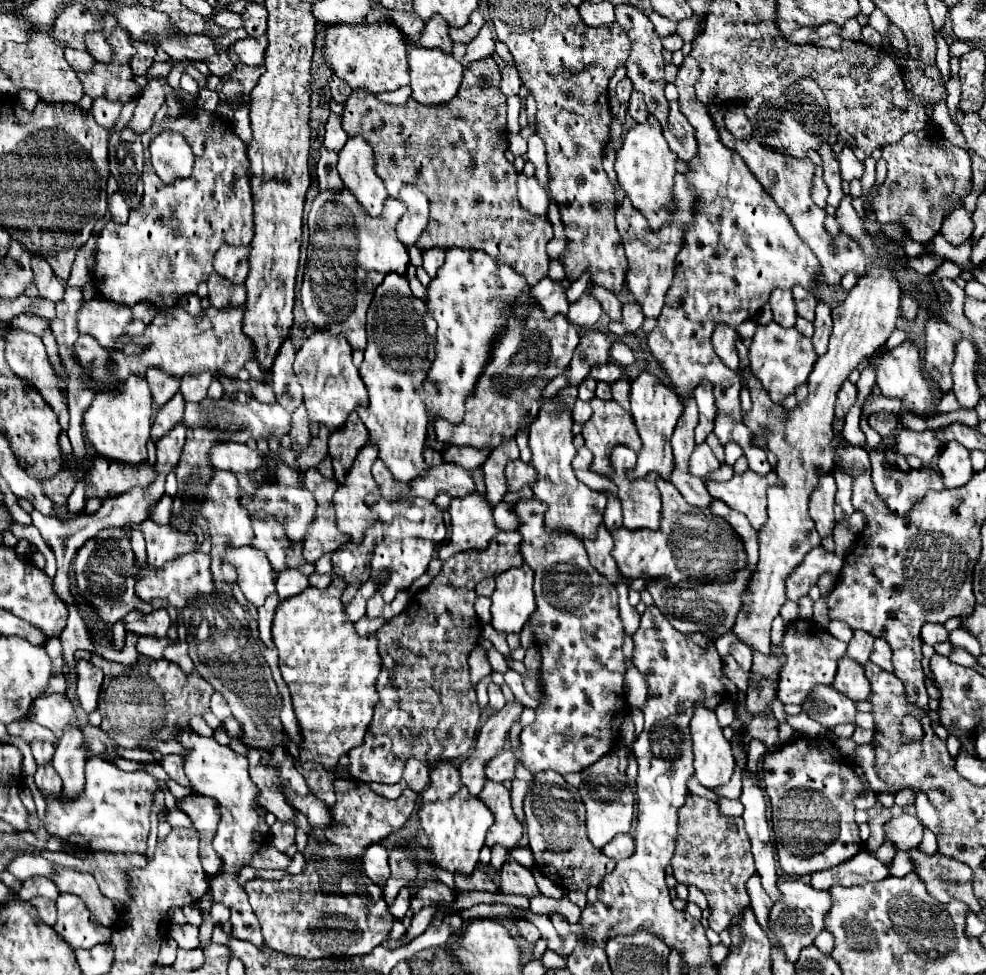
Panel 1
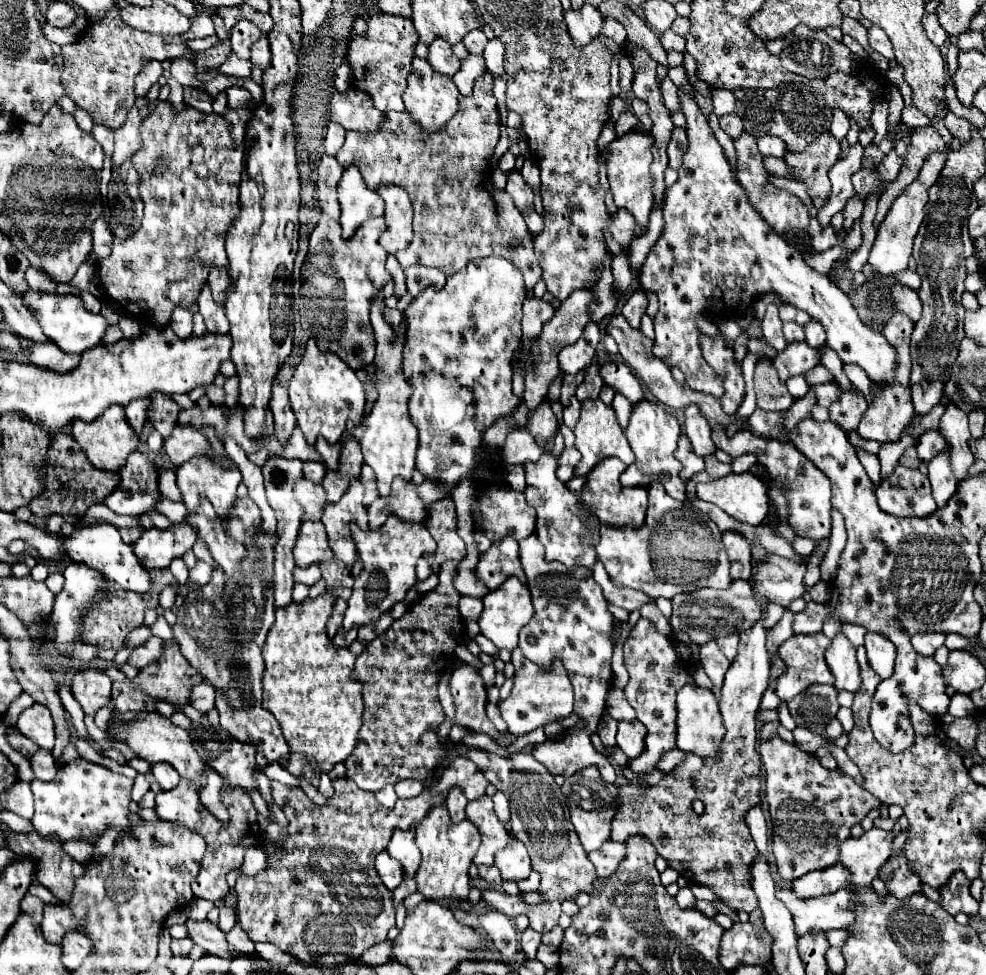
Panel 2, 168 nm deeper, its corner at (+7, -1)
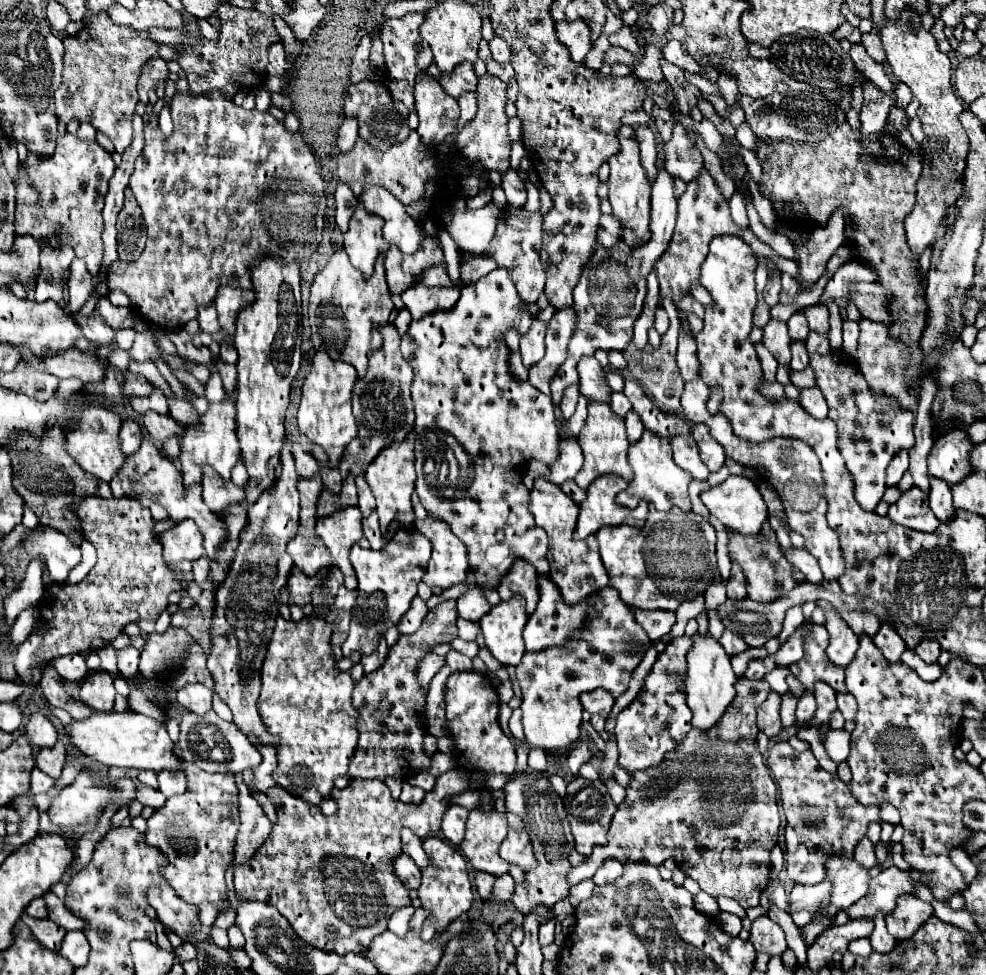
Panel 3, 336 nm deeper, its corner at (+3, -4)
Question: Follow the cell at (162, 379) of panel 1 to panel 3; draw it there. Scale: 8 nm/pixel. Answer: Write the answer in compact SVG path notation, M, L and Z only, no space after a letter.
M125 419L123 427L121 427L121 449L127 455L133 455L139 445L143 441L143 433L141 433L141 425L135 419Z

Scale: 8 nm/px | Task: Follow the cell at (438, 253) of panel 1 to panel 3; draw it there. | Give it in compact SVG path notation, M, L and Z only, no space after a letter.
M411 285L401 293L405 307L411 311L413 319L427 317L439 309L451 309L457 303L459 289L457 287L425 287Z

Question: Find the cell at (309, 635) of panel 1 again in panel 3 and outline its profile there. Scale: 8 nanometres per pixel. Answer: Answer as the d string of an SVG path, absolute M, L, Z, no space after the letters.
M277 617L261 667L261 695L257 701L269 733L281 737L277 743L281 771L275 771L273 779L291 795L299 795L313 805L319 805L331 793L335 777L347 773L359 739L357 709L351 703L353 679L349 671L335 667L331 631L333 625L321 621L321 617L303 617L301 621Z

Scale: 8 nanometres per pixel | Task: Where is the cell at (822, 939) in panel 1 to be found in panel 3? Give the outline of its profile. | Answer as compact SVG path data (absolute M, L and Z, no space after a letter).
M867 937L855 939L855 941L851 941L849 951L851 951L851 953L855 953L855 955L863 955L863 957L867 957L867 955L871 953L871 943L869 943L869 939L867 939Z

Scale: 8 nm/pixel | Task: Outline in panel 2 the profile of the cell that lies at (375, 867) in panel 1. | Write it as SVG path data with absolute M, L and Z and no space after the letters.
M387 852L377 854L375 866L377 866L377 872L379 872L383 884L385 884L389 890L395 890L395 888L403 882L403 866L401 866L401 862L393 860Z

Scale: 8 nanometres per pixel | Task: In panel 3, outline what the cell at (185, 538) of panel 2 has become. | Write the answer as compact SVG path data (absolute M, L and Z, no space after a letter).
M185 519L171 527L169 531L159 535L159 543L163 547L163 559L165 563L177 563L177 561L195 561L205 555L203 549L203 535L195 521Z

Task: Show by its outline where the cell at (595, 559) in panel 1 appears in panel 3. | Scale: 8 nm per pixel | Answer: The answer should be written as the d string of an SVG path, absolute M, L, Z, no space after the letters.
M633 607L633 615L637 617L637 623L647 631L647 635L653 641L659 641L665 633L669 633L675 623L673 611L649 611L649 609Z

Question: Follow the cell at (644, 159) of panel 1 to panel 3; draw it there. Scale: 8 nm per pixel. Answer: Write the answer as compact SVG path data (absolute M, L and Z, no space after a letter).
M621 139L621 149L613 157L607 159L609 163L609 201L613 205L613 215L621 221L623 227L623 241L631 247L639 247L649 241L649 203L651 203L651 183L645 175L645 169L639 161L639 145L635 139Z

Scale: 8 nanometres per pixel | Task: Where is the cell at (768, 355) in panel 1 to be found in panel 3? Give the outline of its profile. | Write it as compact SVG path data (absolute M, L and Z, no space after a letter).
M815 331L809 333L805 345L807 345L807 351L809 351L809 353L825 355L825 353L831 351L831 349L829 349L829 339L827 339L827 335L819 335L819 333L815 333Z

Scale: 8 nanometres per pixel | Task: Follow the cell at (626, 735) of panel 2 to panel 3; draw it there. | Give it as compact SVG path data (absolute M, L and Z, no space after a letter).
M681 635L675 637L673 641L669 641L665 645L665 651L657 655L657 661L653 663L651 673L645 679L645 693L641 699L635 699L629 707L625 707L619 717L617 717L617 745L619 745L619 765L633 773L639 769L649 769L651 765L659 765L665 761L665 755L669 751L675 751L677 745L681 745L681 741L687 737L689 729L691 729L691 709L685 705L685 691L677 685L677 681L681 679L681 683L685 683L685 673L687 673L687 651L693 647L691 637Z

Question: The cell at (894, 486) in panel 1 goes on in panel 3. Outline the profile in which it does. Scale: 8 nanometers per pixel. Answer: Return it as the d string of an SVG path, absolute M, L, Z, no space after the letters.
M911 487L899 497L897 503L889 505L887 515L891 517L891 521L909 529L917 529L917 531L931 533L939 527L935 513L929 509L927 495L917 487Z

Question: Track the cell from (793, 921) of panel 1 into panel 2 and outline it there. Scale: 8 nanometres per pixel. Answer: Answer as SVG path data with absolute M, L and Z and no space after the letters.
M849 886L837 890L837 894L827 894L825 898L811 898L801 902L793 890L777 890L777 898L789 908L795 918L795 932L797 936L809 930L843 930L855 924L855 904L853 904L853 890Z

